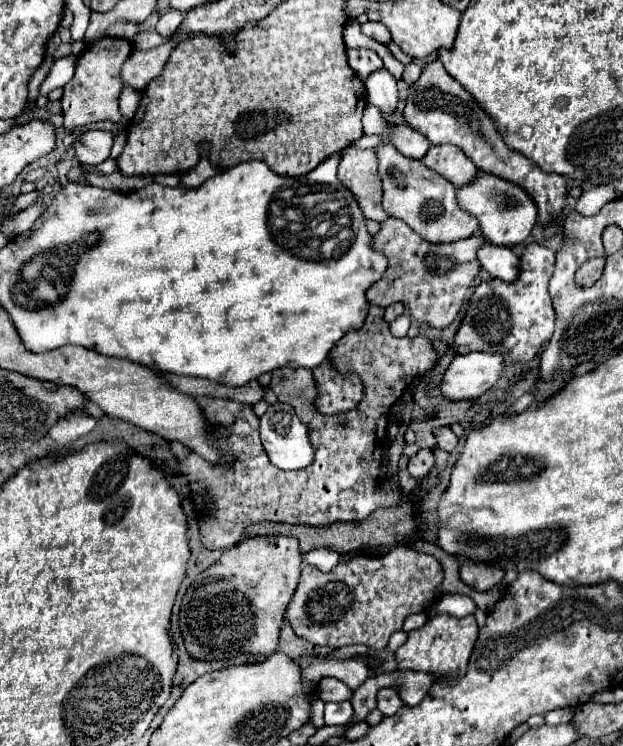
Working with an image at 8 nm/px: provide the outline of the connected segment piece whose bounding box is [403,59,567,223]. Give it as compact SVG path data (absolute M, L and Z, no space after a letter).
M437 59L429 61L423 67L421 77L411 85L403 117L409 123L409 127L423 133L433 145L457 145L479 169L499 175L527 189L527 193L539 207L541 223L549 223L561 213L567 195L565 177L557 173L543 173L527 157L511 151L499 137L497 127L491 123L491 119L477 107L475 99L445 71L445 67Z

